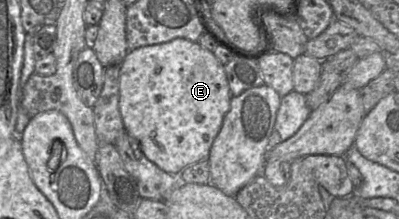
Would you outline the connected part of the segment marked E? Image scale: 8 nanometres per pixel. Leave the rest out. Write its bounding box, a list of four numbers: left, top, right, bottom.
[119,38,231,177]

